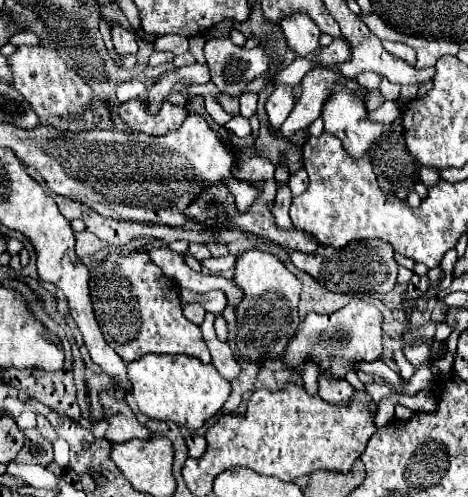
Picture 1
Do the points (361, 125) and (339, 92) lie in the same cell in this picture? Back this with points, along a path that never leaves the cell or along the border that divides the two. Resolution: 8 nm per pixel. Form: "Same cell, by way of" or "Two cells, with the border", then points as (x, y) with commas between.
Same cell, by way of (362, 126), (359, 130)

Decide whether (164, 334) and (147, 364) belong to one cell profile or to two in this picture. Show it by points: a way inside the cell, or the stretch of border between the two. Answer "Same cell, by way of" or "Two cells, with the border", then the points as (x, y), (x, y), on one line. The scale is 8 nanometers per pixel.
Two cells, with the border (127, 364), (147, 354), (184, 354), (197, 357), (202, 363), (211, 364)

